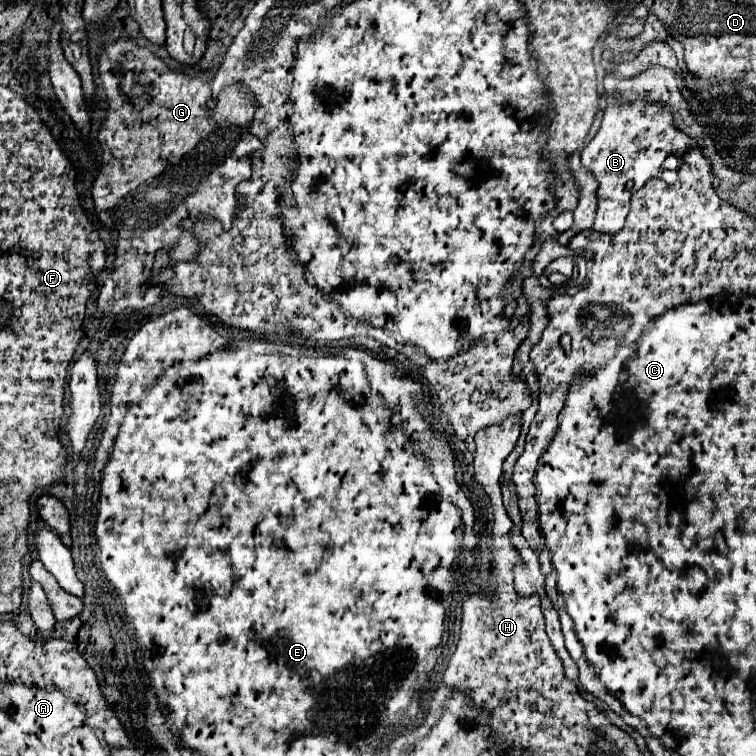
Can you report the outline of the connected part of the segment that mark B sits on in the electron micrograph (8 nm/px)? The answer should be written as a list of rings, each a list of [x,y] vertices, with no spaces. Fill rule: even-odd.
[[[607,96],[607,110],[601,128],[581,152],[581,164],[589,172],[593,172],[599,182],[599,190],[597,190],[599,210],[593,226],[595,230],[609,234],[619,232],[629,214],[631,194],[639,190],[649,178],[661,178],[667,184],[674,182],[673,176],[668,177],[661,170],[663,160],[669,154],[681,156],[689,148],[696,147],[697,142],[693,142],[687,134],[679,132],[671,122],[673,116],[667,106],[647,104],[645,100],[637,100],[637,102],[625,100],[621,106],[617,106],[615,100]]]

